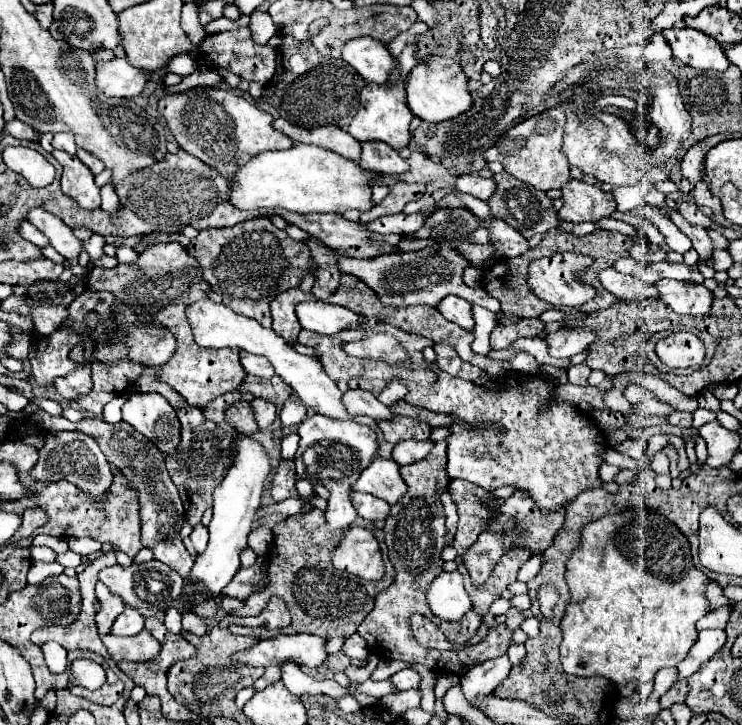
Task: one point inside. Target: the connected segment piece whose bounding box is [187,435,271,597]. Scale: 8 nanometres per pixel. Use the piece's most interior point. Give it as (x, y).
(235, 501)

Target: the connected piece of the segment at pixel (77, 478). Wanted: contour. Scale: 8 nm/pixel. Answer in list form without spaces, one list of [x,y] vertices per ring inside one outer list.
[[[59,431],[59,433],[45,433],[45,447],[39,451],[39,461],[33,469],[33,479],[49,481],[49,479],[65,479],[73,483],[77,489],[93,497],[97,503],[103,503],[109,487],[113,483],[111,465],[101,453],[95,439],[81,431]]]

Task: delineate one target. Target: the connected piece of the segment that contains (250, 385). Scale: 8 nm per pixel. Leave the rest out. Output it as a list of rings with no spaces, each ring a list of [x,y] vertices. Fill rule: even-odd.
[[[247,375],[241,389],[253,393],[255,397],[267,399],[275,405],[283,405],[289,399],[289,395],[293,393],[293,389],[281,377],[275,377],[275,375],[271,379],[261,379],[261,377]]]

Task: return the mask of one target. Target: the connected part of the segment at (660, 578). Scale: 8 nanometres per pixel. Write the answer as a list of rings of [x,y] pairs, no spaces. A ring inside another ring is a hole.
[[[625,509],[591,521],[581,529],[581,545],[567,561],[565,583],[571,601],[559,623],[561,627],[561,663],[567,673],[579,677],[605,677],[617,685],[621,697],[629,697],[639,683],[651,681],[663,667],[675,667],[683,661],[697,641],[695,623],[709,611],[705,587],[709,577],[701,573],[691,559],[687,537],[667,517],[659,517],[653,509]],[[603,557],[625,559],[631,567],[603,567]]]

